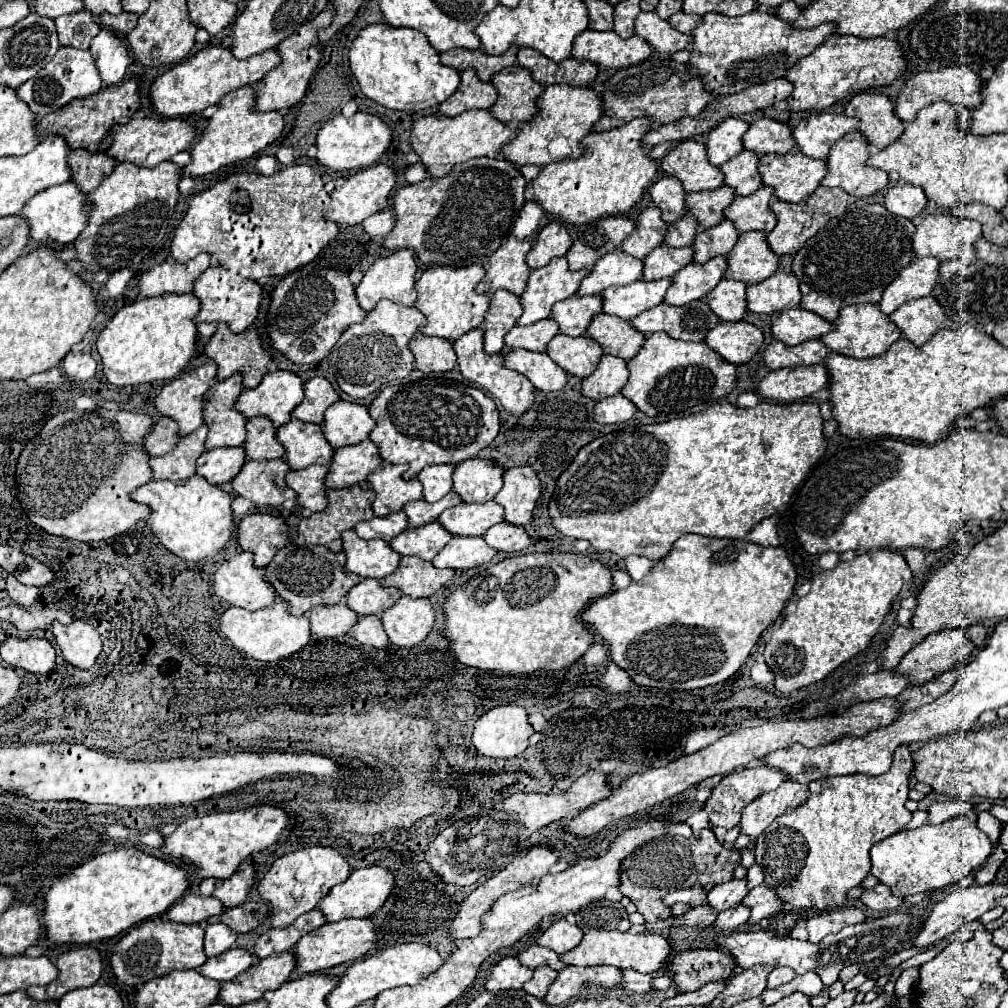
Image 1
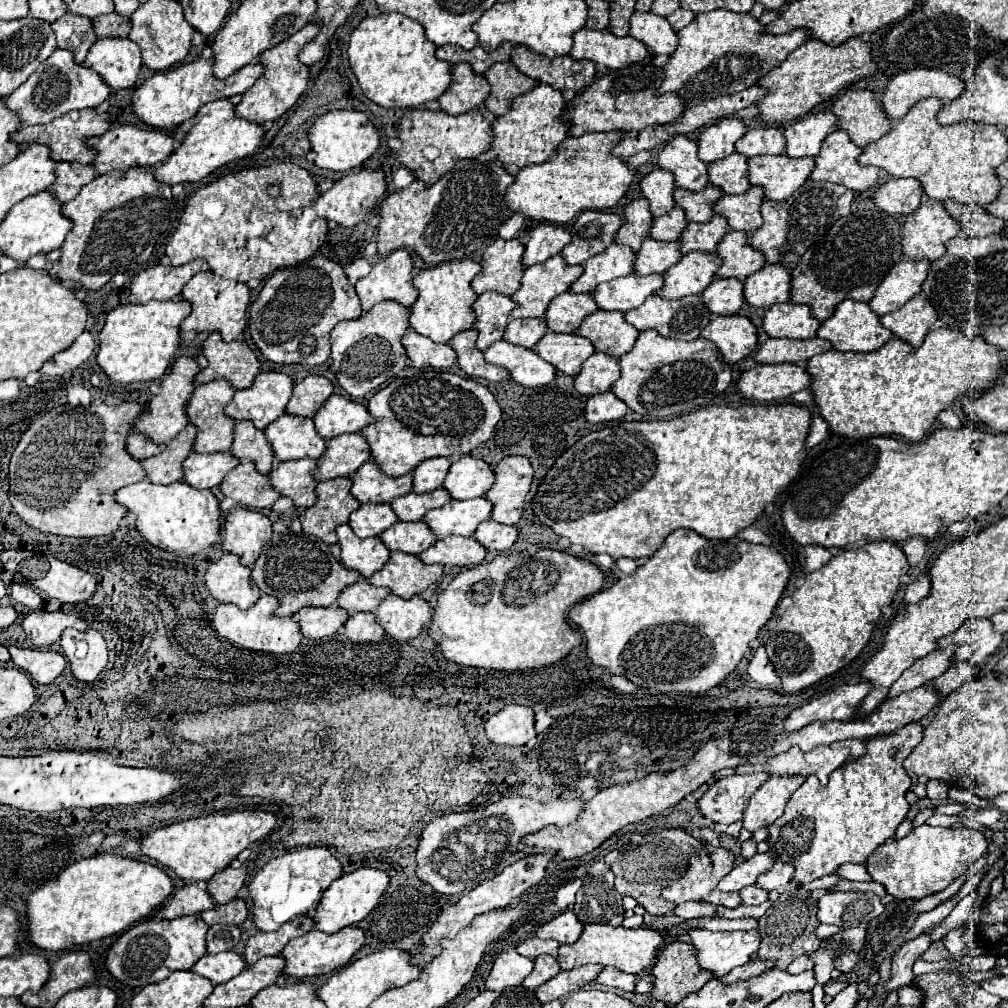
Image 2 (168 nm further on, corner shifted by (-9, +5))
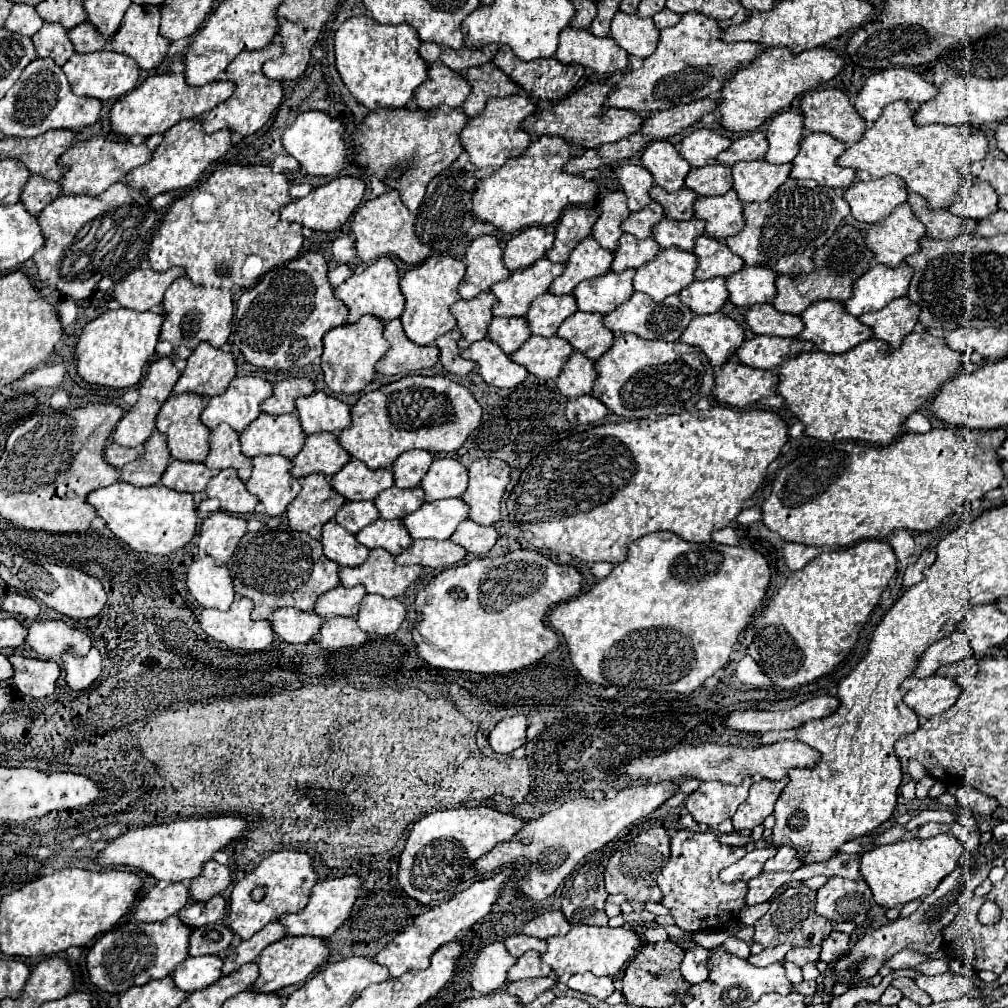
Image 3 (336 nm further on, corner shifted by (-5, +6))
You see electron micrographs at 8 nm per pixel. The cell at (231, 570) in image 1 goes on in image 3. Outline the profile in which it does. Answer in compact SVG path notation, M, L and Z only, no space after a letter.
M210 556L198 558L190 564L186 586L202 608L226 610L236 598L228 568L216 566Z

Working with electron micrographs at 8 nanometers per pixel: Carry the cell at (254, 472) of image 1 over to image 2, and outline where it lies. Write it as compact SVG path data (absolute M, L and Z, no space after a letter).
M242 461L226 475L222 481L222 493L254 509L272 507L274 501L282 497L278 491L274 491L274 487L270 487L268 473L256 471L250 461Z

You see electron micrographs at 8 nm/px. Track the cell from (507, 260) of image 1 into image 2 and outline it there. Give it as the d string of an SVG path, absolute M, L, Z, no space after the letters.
M496 239L484 251L482 271L474 277L472 289L478 295L486 291L514 295L524 275L522 255L524 245L520 243L520 239Z

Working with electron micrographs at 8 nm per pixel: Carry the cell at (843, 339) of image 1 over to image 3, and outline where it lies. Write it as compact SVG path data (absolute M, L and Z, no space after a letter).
M820 300L810 304L802 314L800 320L804 322L804 330L798 334L798 340L808 340L812 342L818 350L828 352L828 354L842 354L848 352L850 348L858 346L860 342L872 338L872 330L868 326L862 326L858 318L850 316L840 302L834 300Z

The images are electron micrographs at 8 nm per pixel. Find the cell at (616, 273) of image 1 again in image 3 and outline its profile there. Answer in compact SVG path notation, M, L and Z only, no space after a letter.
M584 238L582 242L576 242L566 270L550 284L550 294L570 294L574 286L582 280L602 276L610 270L614 256L612 252L598 246L594 238Z

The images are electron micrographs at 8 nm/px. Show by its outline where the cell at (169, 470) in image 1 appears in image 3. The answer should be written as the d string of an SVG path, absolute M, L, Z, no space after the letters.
M152 434L148 442L144 444L144 456L132 460L130 464L120 468L120 480L128 482L138 488L146 486L156 486L160 484L160 478L170 464L170 454L166 448L166 438L164 434Z

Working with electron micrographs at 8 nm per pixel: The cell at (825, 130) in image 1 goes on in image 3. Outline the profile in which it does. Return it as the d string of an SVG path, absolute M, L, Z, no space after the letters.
M780 112L768 120L766 126L766 140L768 150L764 160L772 164L786 164L792 162L798 154L800 138L802 138L802 114L800 112Z

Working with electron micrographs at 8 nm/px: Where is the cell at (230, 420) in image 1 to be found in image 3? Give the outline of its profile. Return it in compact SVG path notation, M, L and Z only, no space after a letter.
M182 394L182 396L170 396L158 416L156 416L156 428L158 432L162 432L166 436L166 444L168 444L168 452L174 460L182 460L182 462L204 462L204 458L208 456L210 448L208 448L208 436L210 436L210 428L202 426L200 422L200 414L202 414L202 396L196 394Z

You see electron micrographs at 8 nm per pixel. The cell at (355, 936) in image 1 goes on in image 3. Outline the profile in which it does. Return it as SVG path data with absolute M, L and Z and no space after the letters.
M286 936L270 946L266 946L256 964L258 964L258 980L252 984L254 992L276 992L284 986L290 984L298 984L302 980L306 980L308 974L312 974L318 966L322 966L326 962L328 956L328 946L324 940L312 938L312 936Z

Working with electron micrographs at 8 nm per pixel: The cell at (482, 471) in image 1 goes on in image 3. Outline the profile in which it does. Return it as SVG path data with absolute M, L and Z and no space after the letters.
M436 458L420 482L426 500L440 498L460 498L462 490L468 486L466 468L452 458Z

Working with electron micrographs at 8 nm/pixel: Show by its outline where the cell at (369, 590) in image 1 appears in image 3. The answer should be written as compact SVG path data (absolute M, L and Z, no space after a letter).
M336 586L336 588L324 592L316 600L314 612L320 614L322 618L326 618L326 616L350 616L350 618L356 618L364 594L366 592L364 592L362 586L354 586L354 588Z

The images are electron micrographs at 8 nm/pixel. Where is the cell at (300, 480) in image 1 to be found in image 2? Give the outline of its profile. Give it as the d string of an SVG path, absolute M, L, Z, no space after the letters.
M314 459L274 463L274 469L270 471L270 483L282 495L292 497L296 507L310 507L318 501L316 481L312 479L314 467Z

